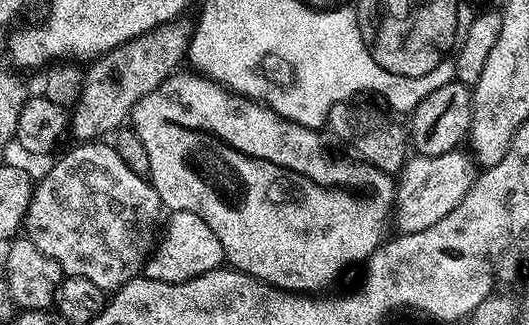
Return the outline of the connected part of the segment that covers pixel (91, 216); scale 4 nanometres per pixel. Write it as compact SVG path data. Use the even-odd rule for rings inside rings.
M85 141L69 150L36 184L24 221L26 236L45 255L57 261L66 276L89 279L106 289L126 285L140 274L155 243L157 223L162 220L163 204L150 180L137 175L122 162L112 144Z

